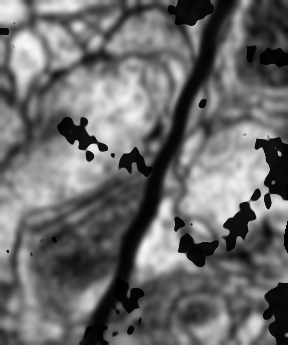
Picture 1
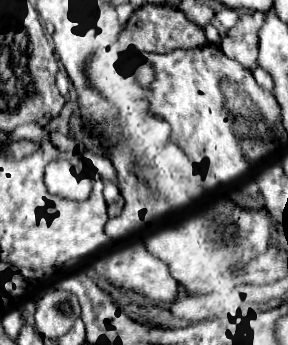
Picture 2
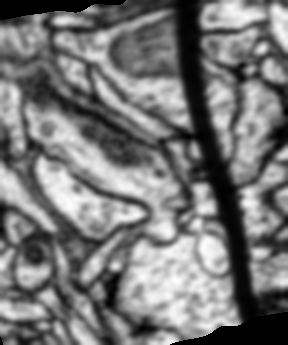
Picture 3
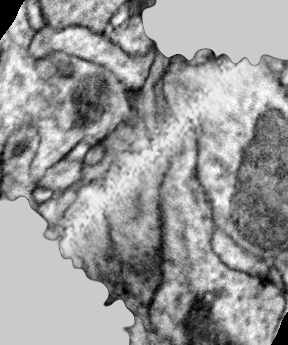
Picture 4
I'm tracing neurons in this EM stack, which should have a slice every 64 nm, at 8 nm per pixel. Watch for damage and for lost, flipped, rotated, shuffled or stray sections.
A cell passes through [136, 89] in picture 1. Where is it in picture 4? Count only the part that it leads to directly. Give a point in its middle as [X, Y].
[260, 166]

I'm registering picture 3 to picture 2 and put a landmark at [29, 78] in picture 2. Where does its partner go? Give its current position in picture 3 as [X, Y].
[266, 285]

